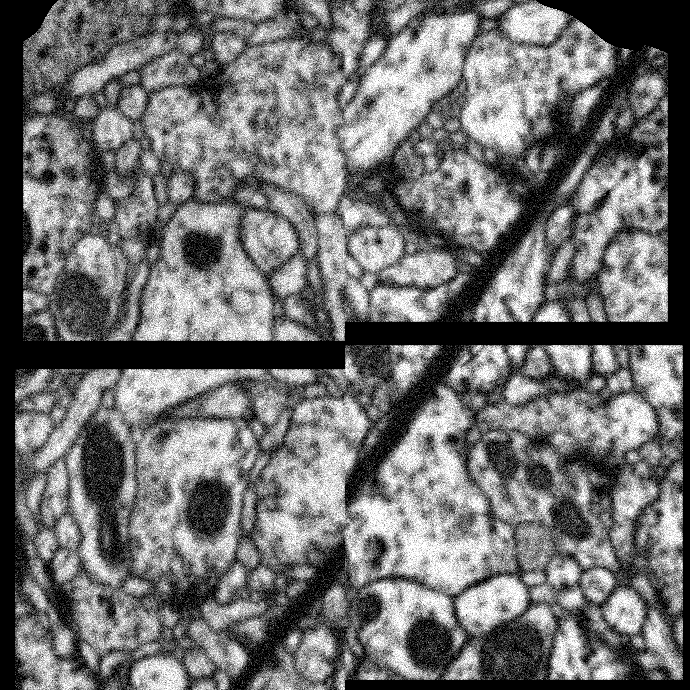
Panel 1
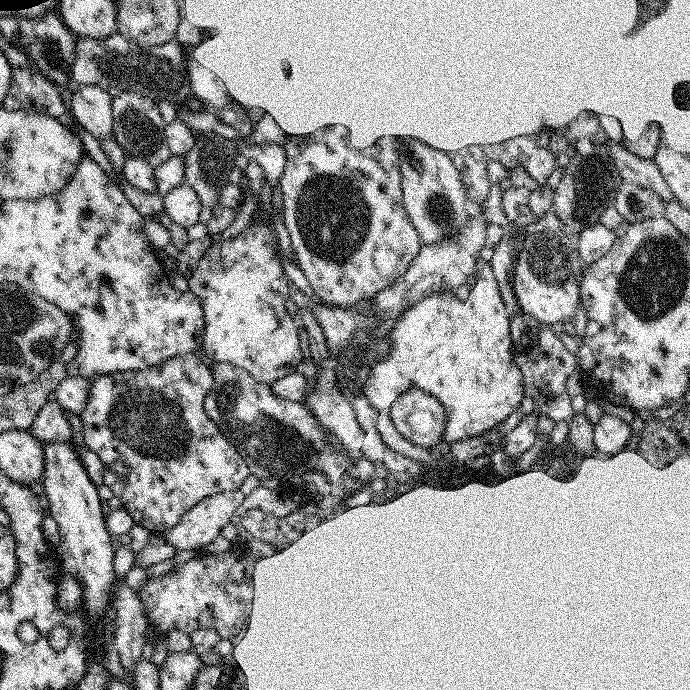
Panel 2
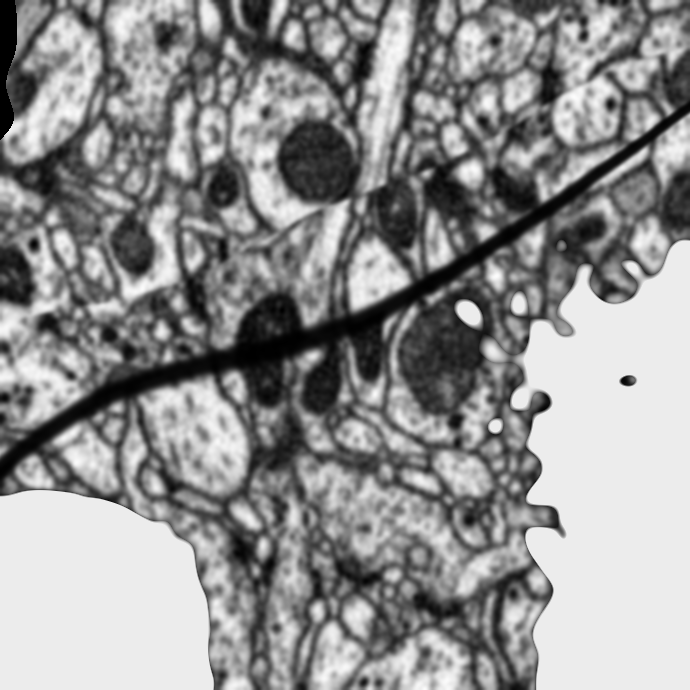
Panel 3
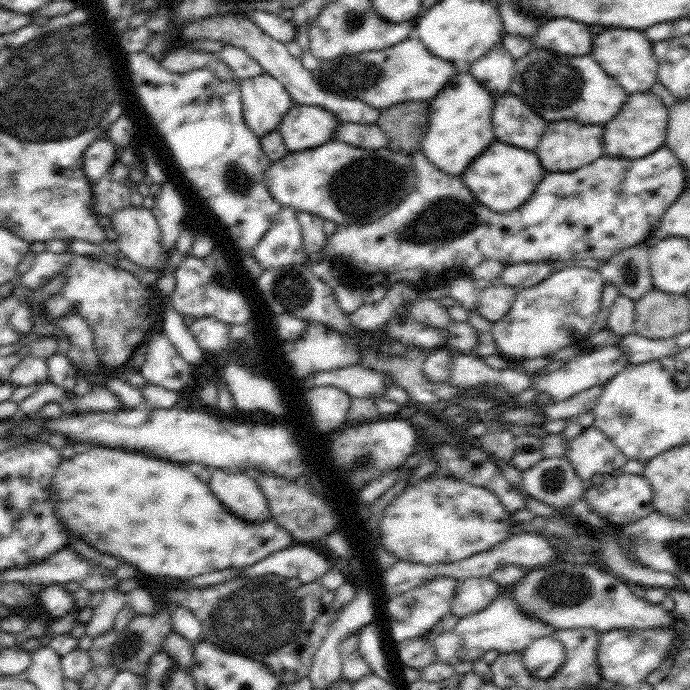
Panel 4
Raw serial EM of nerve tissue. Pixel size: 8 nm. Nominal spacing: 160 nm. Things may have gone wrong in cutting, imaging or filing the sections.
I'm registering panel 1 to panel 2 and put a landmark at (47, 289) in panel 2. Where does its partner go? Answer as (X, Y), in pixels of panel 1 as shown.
(457, 492)

